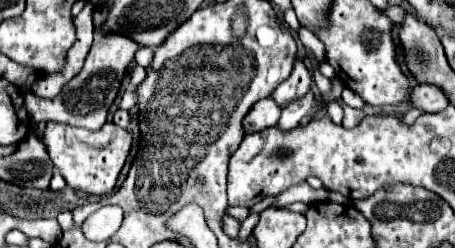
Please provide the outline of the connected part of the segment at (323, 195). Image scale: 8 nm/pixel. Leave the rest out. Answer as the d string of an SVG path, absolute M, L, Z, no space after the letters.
M300 182L300 184L294 184L290 186L286 192L280 192L274 200L272 206L276 208L286 208L288 204L294 204L294 202L304 202L308 206L312 204L318 204L318 202L326 202L328 200L328 192L324 188L320 190L312 190L308 182Z

